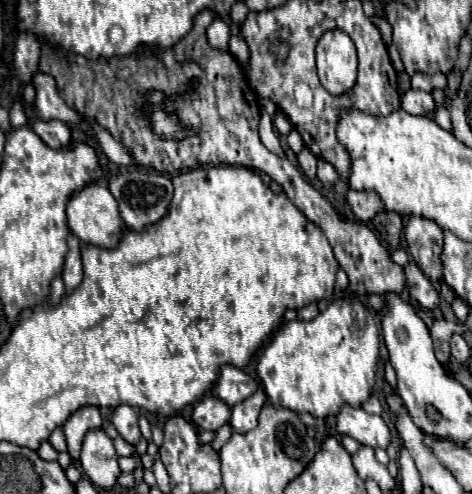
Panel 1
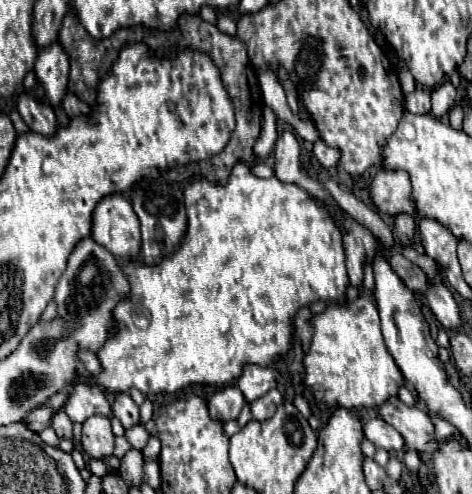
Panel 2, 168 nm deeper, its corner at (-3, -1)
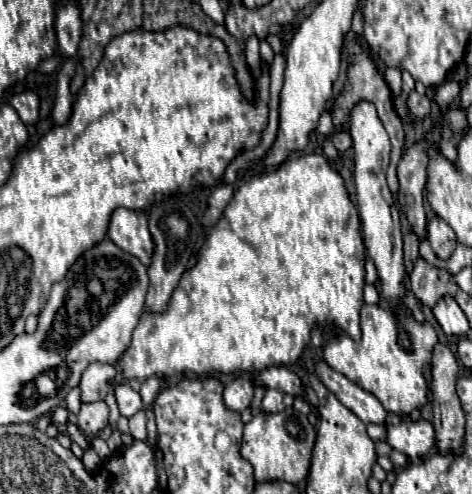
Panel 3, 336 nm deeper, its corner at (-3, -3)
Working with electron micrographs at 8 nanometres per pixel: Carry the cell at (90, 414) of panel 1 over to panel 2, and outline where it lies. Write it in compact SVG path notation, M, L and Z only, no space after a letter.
M75 385L65 403L65 413L73 423L83 423L91 415L111 415L111 405L103 389L91 385Z

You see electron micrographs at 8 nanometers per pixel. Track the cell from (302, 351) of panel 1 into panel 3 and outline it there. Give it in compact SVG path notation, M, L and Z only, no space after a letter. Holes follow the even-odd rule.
M363 305L361 309L361 341L353 343L351 337L347 337L341 331L335 331L339 339L333 335L329 337L323 359L339 373L343 373L347 379L363 387L365 391L373 393L387 413L395 415L409 415L413 409L421 409L427 403L427 391L429 385L423 369L430 362L433 347L438 342L438 337L432 325L427 321L417 323L411 315L393 311L385 305ZM399 331L405 331L409 337L411 347L399 345Z

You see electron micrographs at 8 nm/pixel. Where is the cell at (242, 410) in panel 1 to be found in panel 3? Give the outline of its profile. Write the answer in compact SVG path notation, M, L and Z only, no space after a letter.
M267 389L265 397L263 397L263 403L261 403L261 409L267 411L267 413L279 413L279 411L285 411L287 407L293 405L293 397L283 393L283 391L275 391L275 389Z

